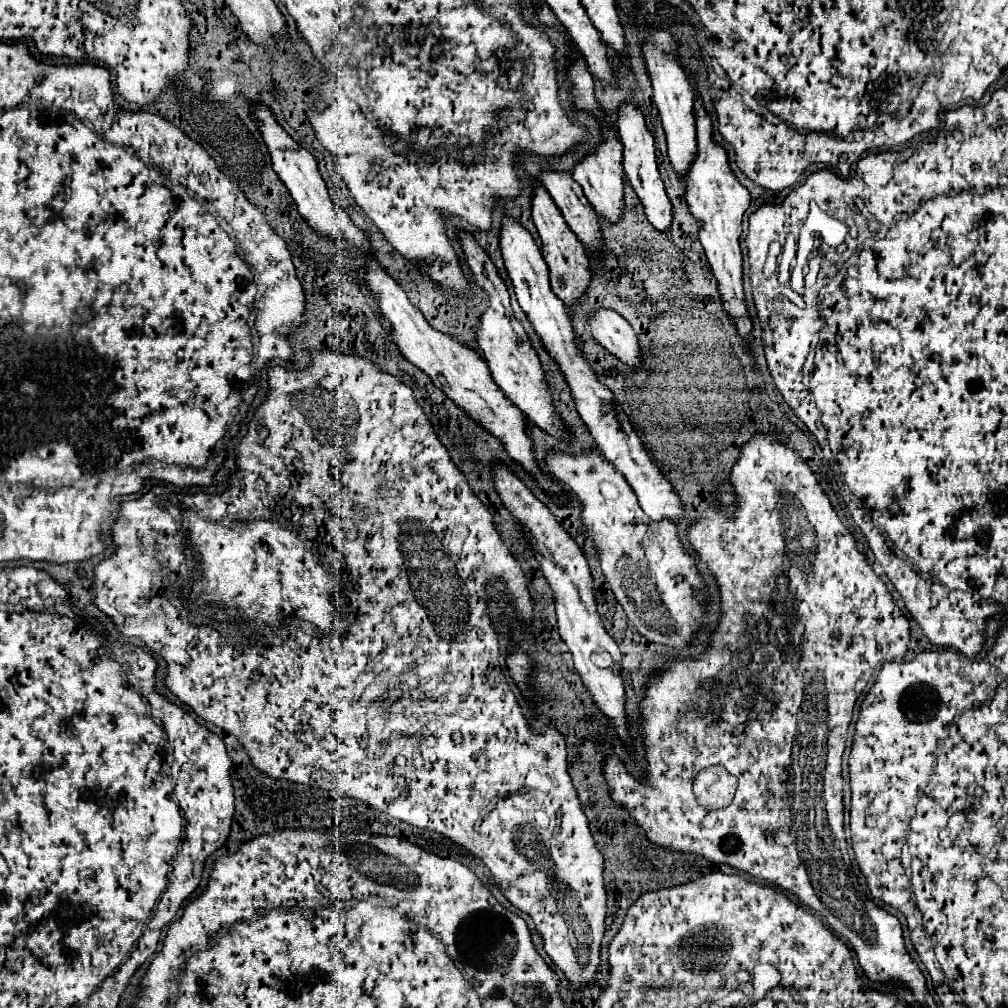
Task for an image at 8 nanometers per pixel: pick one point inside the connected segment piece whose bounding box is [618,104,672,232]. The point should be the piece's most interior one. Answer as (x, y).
(640, 164)

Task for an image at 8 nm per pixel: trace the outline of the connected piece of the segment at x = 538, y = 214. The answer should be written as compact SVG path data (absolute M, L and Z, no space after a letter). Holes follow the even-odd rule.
M536 188L536 194L532 198L532 218L534 218L534 224L536 224L540 240L542 240L542 256L548 264L548 270L550 270L550 286L552 286L554 294L568 308L574 308L576 302L588 290L588 280L592 280L588 254L586 254L584 246L580 246L580 242L572 234L572 230L568 230L568 224L560 216L558 206L552 202L552 198L548 196L548 192L544 188ZM560 278L564 278L564 284Z

